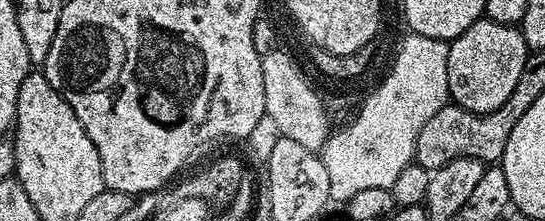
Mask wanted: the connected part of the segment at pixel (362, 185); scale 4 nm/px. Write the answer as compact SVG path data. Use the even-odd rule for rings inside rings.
M414 32L402 36L401 39L405 47L401 51L400 60L395 65L393 75L389 77L389 81L385 82L387 87L381 89L380 93L369 101L362 113L361 121L358 121L353 129L349 129L343 135L332 132L329 140L325 142L324 149L320 150L321 162L327 167L327 175L331 179L330 202L344 203L351 199L351 195L356 195L366 188L392 189L403 167L414 164L413 152L415 143L419 139L419 131L423 131L423 126L431 120L431 115L435 115L435 111L439 111L442 107L440 97L447 67L449 42L431 39L427 35L419 35Z

